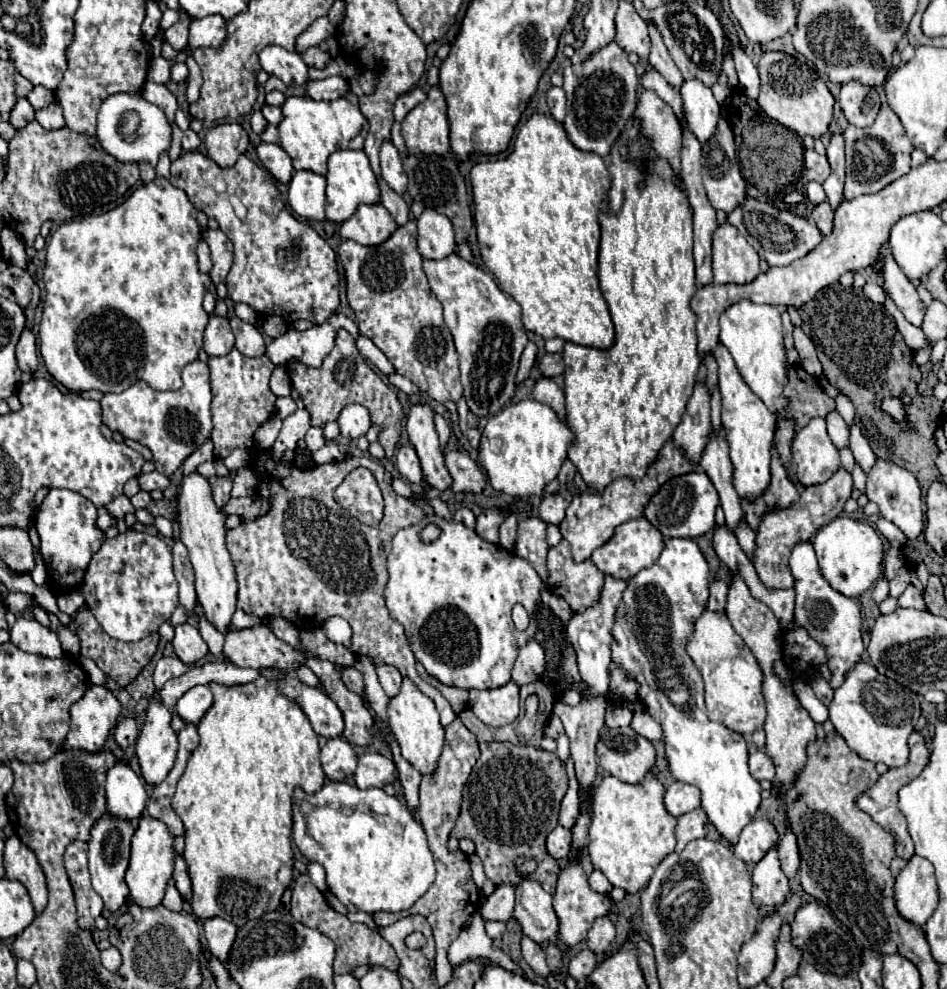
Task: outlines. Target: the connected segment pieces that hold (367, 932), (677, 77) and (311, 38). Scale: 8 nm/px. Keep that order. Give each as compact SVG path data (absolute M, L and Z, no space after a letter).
M298 875L294 881L290 913L292 913L292 917L296 917L296 921L324 933L326 937L330 937L336 943L334 973L350 973L360 965L382 965L390 971L398 971L400 959L396 957L396 951L392 949L392 945L388 945L388 941L384 941L384 937L380 937L380 933L372 931L368 925L352 923L352 921L348 921L348 917L342 917L340 913L336 913L326 903L324 895L314 887L314 883L310 881L308 875Z
M648 23L648 35L650 35L650 55L648 55L648 61L654 65L654 69L674 87L680 89L682 85L682 73L676 69L662 37L660 37L660 31L656 29L656 25Z
M320 17L316 19L298 39L296 39L296 47L294 47L294 53L304 53L308 47L314 47L314 45L320 45L322 41L326 41L330 35L332 35L334 27L330 25L328 17Z

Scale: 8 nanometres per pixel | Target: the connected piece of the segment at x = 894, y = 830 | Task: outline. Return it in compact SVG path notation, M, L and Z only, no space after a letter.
M916 731L908 737L908 747L910 747L910 759L908 759L908 763L906 763L904 767L892 767L892 769L888 769L884 775L880 775L880 779L878 779L868 791L864 791L864 793L856 799L856 807L858 807L860 811L868 813L874 821L878 821L878 823L882 823L884 827L888 827L888 831L890 831L890 833L894 835L894 839L896 839L896 855L902 857L902 859L910 859L910 857L914 855L914 843L912 843L912 837L910 837L910 833L908 833L906 821L904 821L904 817L902 817L902 813L898 811L898 805L896 805L896 803L898 803L898 791L900 791L902 785L910 783L912 779L916 779L916 777L920 775L922 767L928 763L928 757L930 757L930 749L926 747L922 735L918 735Z

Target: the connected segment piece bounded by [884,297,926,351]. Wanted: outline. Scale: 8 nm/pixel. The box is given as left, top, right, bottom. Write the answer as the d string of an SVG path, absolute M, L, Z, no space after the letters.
M888 297L888 301L884 303L884 309L894 317L894 321L896 321L896 327L898 327L898 331L902 333L902 337L904 337L904 341L906 341L906 345L910 347L910 349L922 349L922 347L926 347L926 337L924 337L924 333L922 333L922 329L920 327L916 327L916 325L912 325L910 321L906 321L906 317L898 311L898 307L894 305L894 301Z

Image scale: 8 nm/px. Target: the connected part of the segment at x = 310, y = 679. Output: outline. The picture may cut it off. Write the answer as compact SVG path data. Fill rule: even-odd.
M298 665L298 669L296 669L296 677L302 681L302 683L306 683L306 685L312 685L312 687L322 687L320 685L320 681L318 681L318 677L306 667L306 665Z

